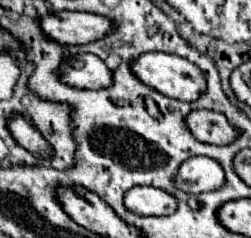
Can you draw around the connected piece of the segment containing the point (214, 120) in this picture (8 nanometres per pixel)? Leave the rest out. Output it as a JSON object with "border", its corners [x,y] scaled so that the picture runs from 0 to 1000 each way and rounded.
{"border":[[[777,458],[737,492],[737,517],[761,567],[809,601],[904,609],[936,584],[936,542],[904,517],[888,475],[857,475],[833,458]]]}

